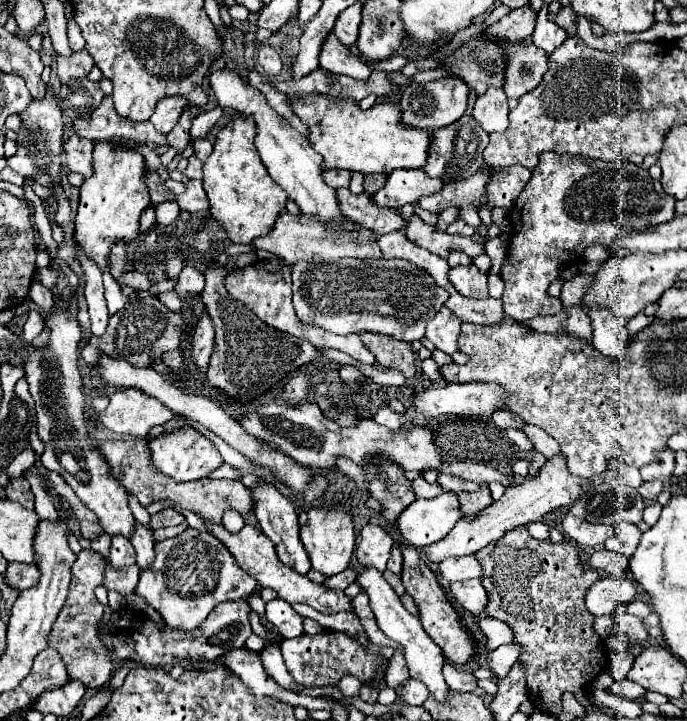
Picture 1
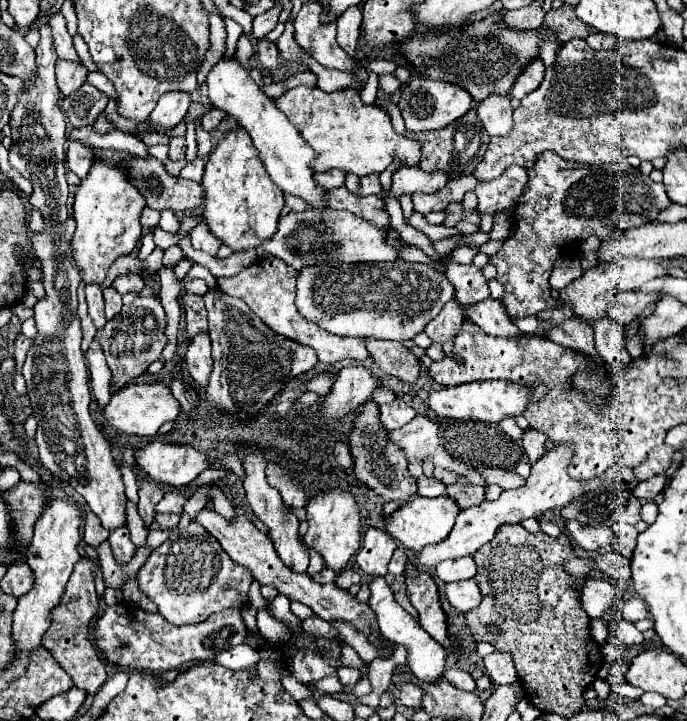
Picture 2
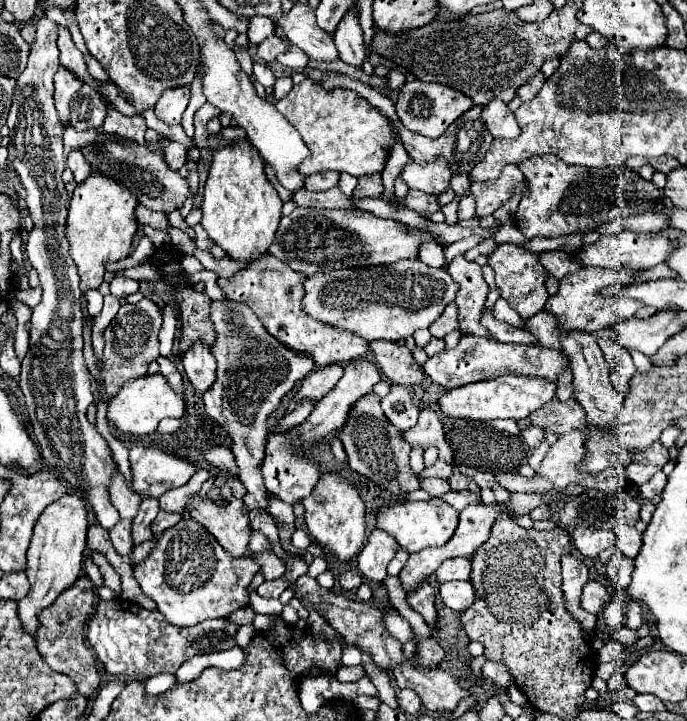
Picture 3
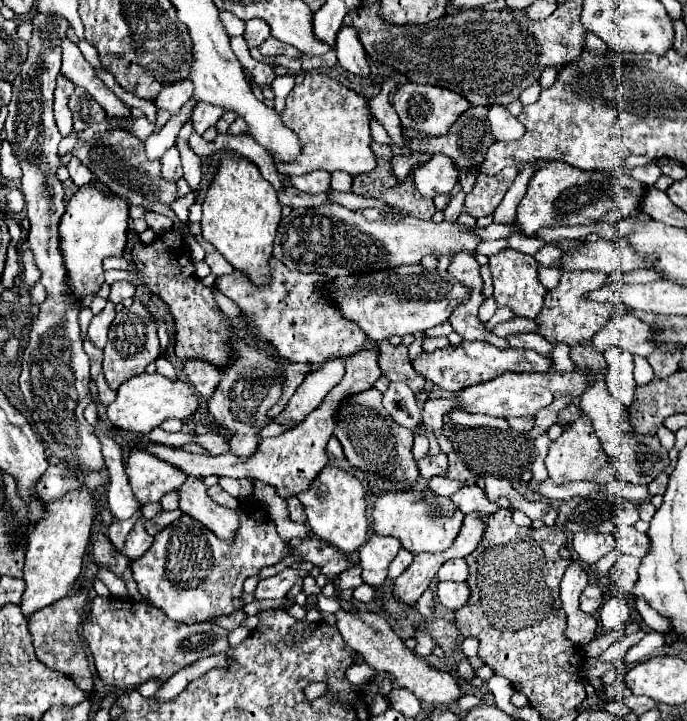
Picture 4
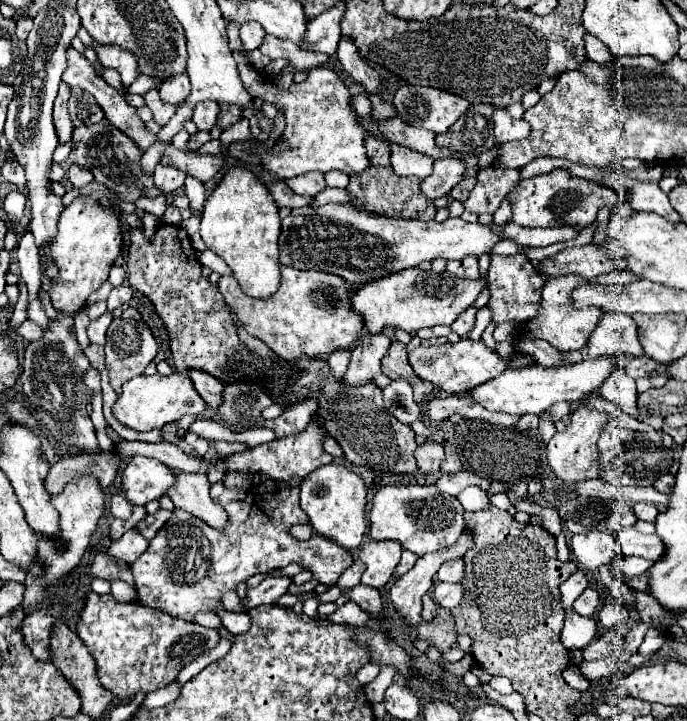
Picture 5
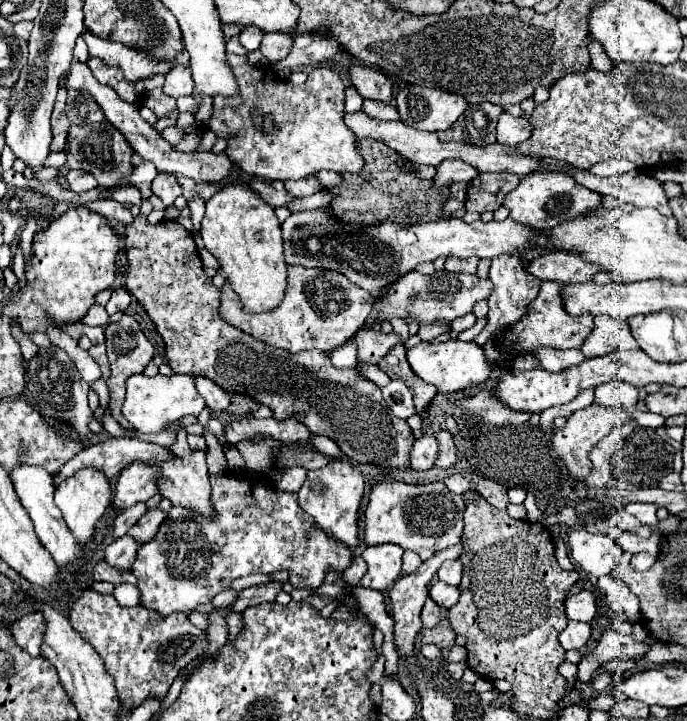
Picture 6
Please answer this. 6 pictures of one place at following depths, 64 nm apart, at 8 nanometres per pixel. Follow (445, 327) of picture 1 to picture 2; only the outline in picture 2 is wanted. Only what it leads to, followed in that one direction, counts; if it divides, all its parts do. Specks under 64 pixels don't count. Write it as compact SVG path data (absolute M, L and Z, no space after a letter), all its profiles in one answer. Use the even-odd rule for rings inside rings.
M450 300L442 308L442 312L426 326L426 334L430 336L432 342L444 344L446 340L454 338L460 332L462 324L464 324L464 314L462 314L458 302L456 300Z

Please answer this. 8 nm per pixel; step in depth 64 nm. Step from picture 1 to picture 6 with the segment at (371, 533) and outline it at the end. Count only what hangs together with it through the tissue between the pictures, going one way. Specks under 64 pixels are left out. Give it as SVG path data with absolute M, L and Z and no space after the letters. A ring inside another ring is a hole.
M382 544L382 546L364 548L362 558L368 564L368 572L362 576L360 584L364 588L372 588L378 592L388 590L402 574L400 572L402 554L404 554L404 550L396 544Z

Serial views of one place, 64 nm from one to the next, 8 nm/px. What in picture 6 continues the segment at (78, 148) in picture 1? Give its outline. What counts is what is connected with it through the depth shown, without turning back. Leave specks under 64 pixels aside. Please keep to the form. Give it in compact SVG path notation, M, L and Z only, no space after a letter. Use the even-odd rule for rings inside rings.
M70 170L68 172L68 188L72 192L88 192L92 188L98 188L96 178L88 176L88 172L80 172L80 170Z

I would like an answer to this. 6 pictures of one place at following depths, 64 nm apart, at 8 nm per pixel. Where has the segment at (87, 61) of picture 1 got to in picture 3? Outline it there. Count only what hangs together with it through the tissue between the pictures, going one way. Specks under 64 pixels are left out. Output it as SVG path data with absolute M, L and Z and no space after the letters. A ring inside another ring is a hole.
M60 68L56 72L56 76L54 76L54 86L56 86L56 90L54 90L54 106L58 110L62 126L68 126L68 122L70 122L68 102L82 84L80 84L80 80L76 80L76 76L72 76L72 72L68 72L66 68Z

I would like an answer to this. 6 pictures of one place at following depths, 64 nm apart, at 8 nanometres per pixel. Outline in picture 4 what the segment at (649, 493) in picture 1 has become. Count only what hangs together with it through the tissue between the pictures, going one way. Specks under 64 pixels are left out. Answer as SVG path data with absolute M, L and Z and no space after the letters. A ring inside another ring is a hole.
M660 474L656 480L652 480L650 484L648 484L648 490L652 492L652 494L664 494L666 492L666 486L668 486L668 474Z

